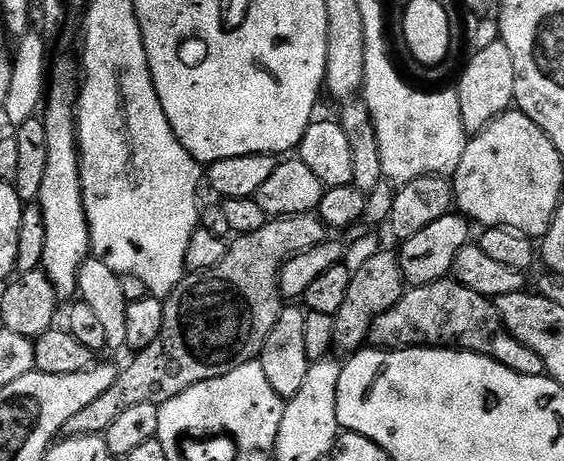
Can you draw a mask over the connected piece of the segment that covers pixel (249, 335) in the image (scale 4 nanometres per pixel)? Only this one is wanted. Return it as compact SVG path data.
M316 213L299 214L296 218L274 218L266 221L265 226L259 228L259 232L238 237L237 243L234 246L232 243L226 249L223 260L215 268L186 273L185 279L167 299L165 327L163 332L159 332L159 340L155 340L151 348L140 351L134 357L137 359L126 370L122 369L118 373L117 383L103 396L99 396L99 400L87 404L87 408L83 408L83 412L78 415L71 416L71 420L67 420L64 433L74 438L84 434L104 435L105 431L111 428L111 424L115 424L117 417L135 404L150 402L160 406L162 402L187 392L187 388L195 384L222 378L227 376L227 372L243 364L258 361L267 344L267 336L271 336L283 309L279 284L281 270L295 255L310 250L312 246L322 245L326 238L327 227Z

